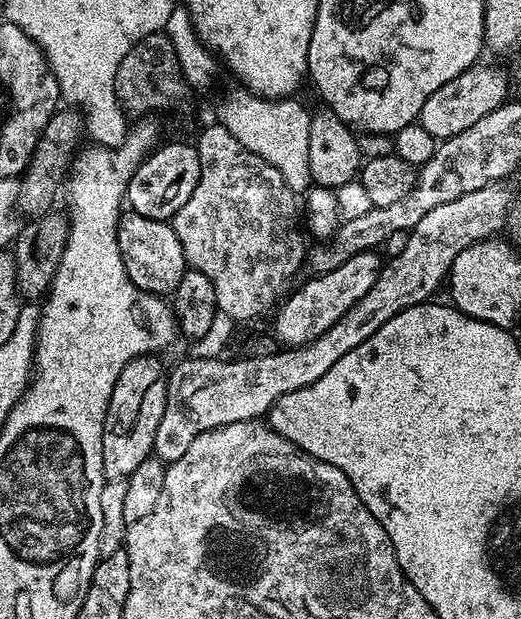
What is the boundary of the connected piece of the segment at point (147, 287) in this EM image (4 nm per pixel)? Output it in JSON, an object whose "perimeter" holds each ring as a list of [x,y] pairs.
{"perimeter":[[[133,212],[123,213],[118,219],[118,243],[124,268],[136,288],[159,296],[173,295],[176,284],[180,284],[180,276],[184,276],[188,267],[180,240],[170,222],[152,220]]]}

